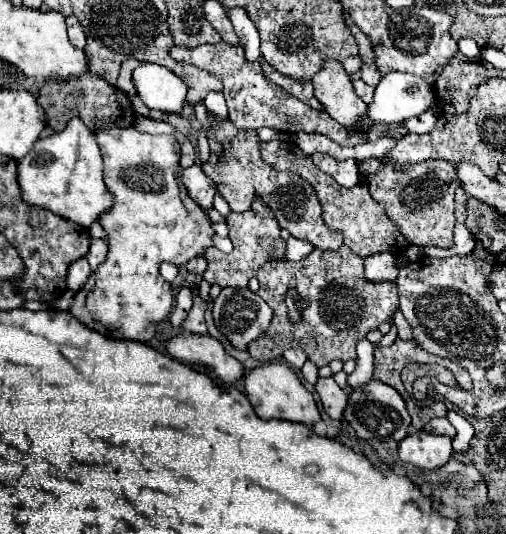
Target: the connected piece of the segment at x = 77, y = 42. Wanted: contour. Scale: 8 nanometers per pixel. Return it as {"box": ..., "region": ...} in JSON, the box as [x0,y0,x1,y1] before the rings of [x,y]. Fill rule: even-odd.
{"box":[67,16,85,48],"region":[[[75,16],[67,18],[67,32],[69,32],[69,40],[73,46],[77,48],[85,48],[85,34],[83,34],[83,26],[79,24],[79,20]]]}

